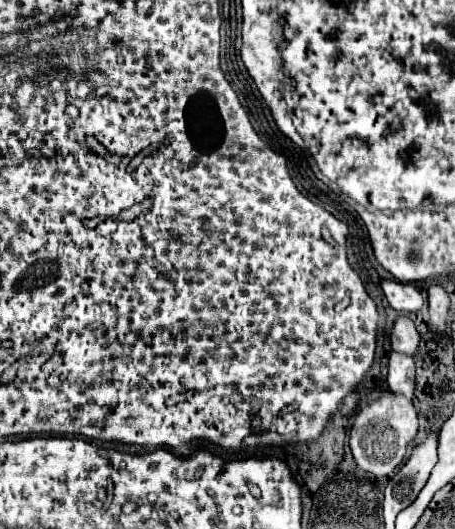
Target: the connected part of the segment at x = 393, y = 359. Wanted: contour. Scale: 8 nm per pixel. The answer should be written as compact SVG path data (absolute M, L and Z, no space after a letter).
M392 351L388 361L388 385L392 393L404 395L406 399L414 399L416 389L416 365L414 359L402 353Z

